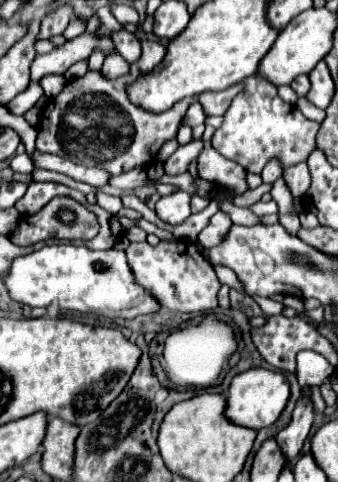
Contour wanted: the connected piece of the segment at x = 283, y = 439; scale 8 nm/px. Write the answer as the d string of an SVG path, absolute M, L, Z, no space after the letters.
M306 388L306 396L302 400L298 400L290 424L274 436L276 442L280 444L280 450L286 458L286 462L290 462L292 458L296 458L300 454L302 444L310 432L310 426L314 420L314 410L312 410L308 396L310 396L310 390Z

